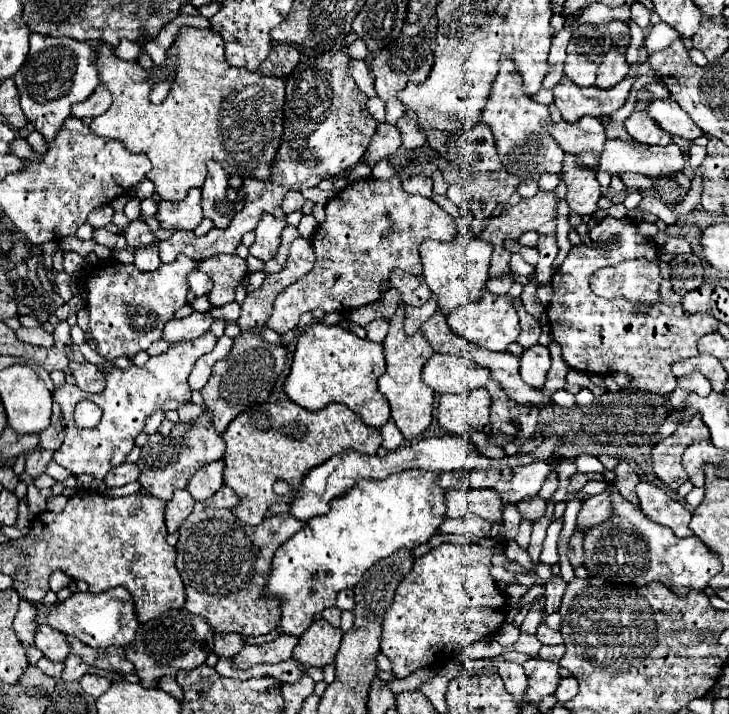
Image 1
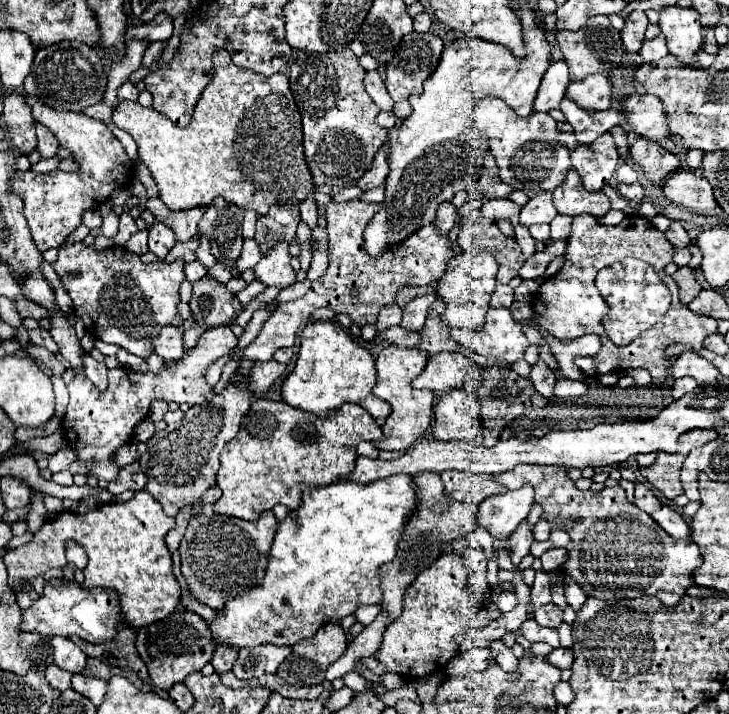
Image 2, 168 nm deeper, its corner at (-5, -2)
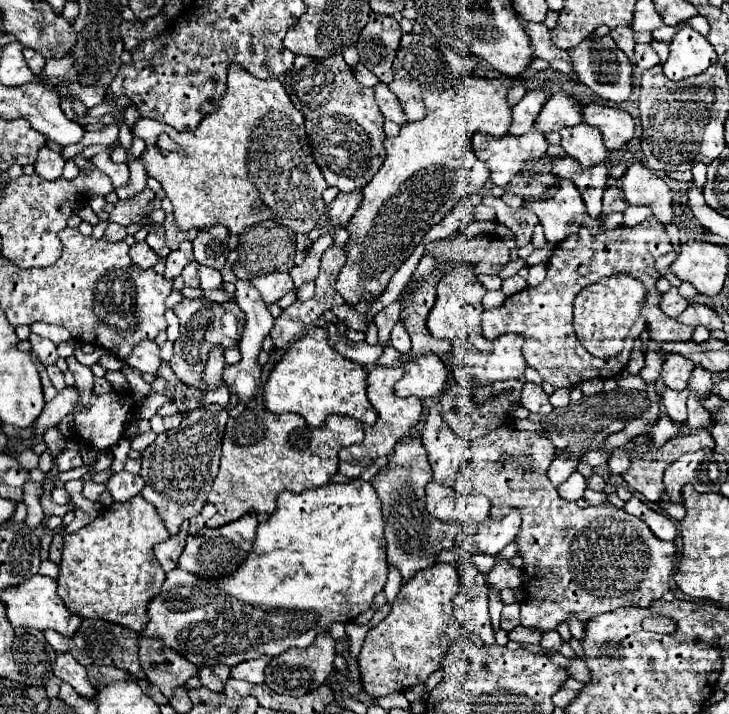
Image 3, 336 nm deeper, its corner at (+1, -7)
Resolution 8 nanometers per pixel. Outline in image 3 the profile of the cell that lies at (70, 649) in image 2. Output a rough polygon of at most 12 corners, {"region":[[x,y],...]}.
{"region":[[58,653],[54,675],[80,695],[96,697],[74,655]]}

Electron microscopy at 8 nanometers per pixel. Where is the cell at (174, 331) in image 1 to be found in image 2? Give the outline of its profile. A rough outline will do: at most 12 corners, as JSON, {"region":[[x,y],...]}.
{"region":[[164,326],[154,338],[154,354],[178,360],[184,352],[180,328]]}

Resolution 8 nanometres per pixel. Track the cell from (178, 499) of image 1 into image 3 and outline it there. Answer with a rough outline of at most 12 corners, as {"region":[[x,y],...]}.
{"region":[[188,523],[158,543],[154,555],[164,571],[176,569]]}

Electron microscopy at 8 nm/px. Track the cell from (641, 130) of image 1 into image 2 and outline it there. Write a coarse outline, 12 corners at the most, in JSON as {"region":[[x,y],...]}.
{"region":[[632,136],[630,158],[652,186],[680,168],[654,140]]}

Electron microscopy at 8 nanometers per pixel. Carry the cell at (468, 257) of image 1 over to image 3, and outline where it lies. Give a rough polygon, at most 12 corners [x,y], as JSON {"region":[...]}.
{"region":[[472,263],[438,283],[426,327],[438,339],[467,339],[490,352],[482,332],[488,293]]}

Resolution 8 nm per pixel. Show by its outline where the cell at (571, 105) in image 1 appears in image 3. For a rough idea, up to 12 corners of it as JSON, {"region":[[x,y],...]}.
{"region":[[564,127],[566,155],[592,167],[606,159],[596,127]]}

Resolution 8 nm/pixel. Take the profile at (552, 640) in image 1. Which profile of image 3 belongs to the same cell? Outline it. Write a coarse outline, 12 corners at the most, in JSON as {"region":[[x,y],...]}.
{"region":[[518,625],[508,633],[516,643],[540,643],[538,629]]}

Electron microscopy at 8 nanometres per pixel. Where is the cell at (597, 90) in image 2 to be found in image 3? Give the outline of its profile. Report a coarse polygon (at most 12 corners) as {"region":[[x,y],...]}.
{"region":[[554,93],[536,119],[546,135],[584,121],[576,97]]}

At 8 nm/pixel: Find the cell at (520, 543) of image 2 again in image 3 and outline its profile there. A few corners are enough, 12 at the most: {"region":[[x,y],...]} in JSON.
{"region":[[498,559],[488,573],[488,583],[496,589],[520,587],[522,569],[510,559]]}

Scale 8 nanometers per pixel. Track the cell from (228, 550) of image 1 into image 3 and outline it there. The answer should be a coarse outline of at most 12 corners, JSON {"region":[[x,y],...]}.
{"region":[[256,513],[188,535],[178,567],[232,575],[252,553]]}

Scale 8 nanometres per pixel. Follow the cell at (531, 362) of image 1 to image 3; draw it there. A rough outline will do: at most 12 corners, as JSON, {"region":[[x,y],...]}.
{"region":[[524,383],[520,403],[548,415],[552,405],[540,385]]}

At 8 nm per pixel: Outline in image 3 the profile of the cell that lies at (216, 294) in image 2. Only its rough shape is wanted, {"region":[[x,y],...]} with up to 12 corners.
{"region":[[182,299],[170,367],[202,389],[214,345],[238,345],[244,313],[232,301]]}

